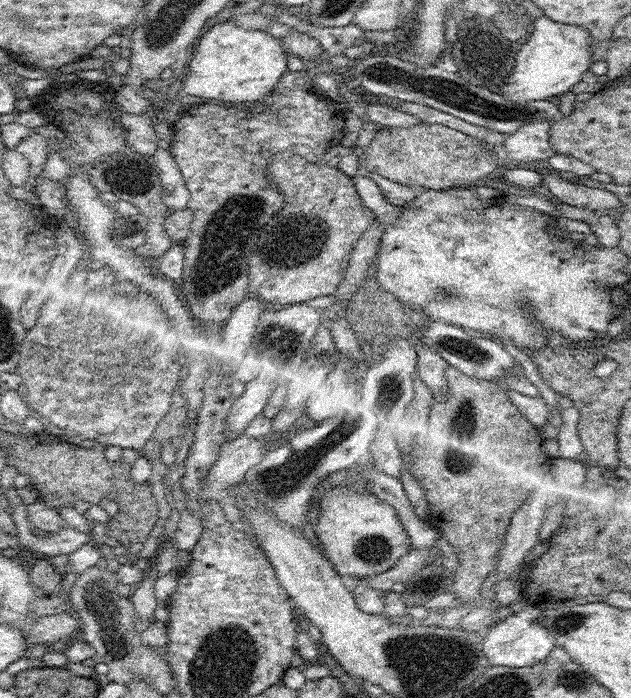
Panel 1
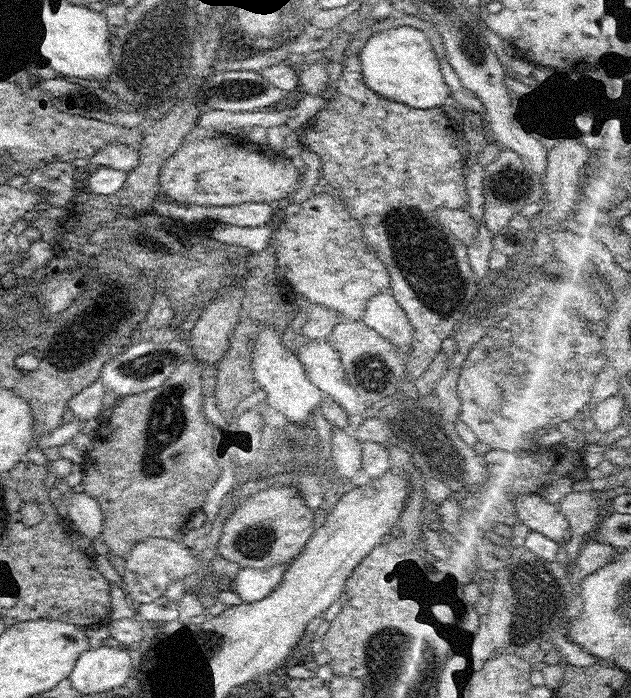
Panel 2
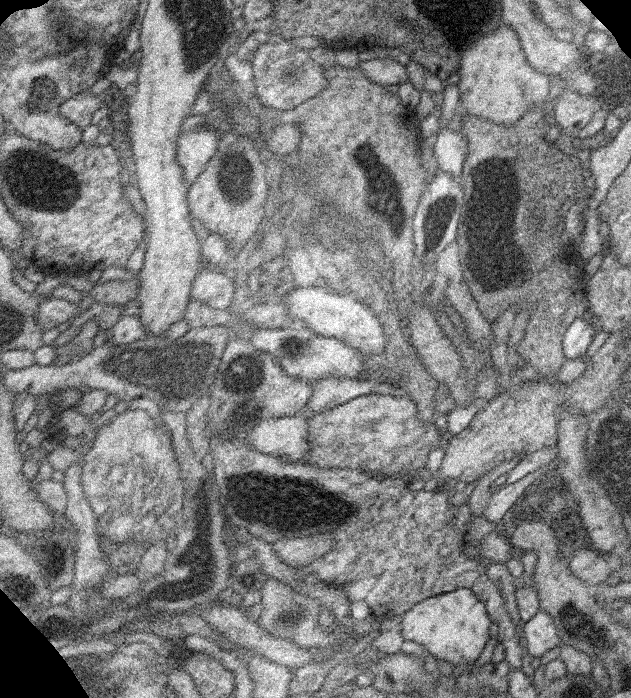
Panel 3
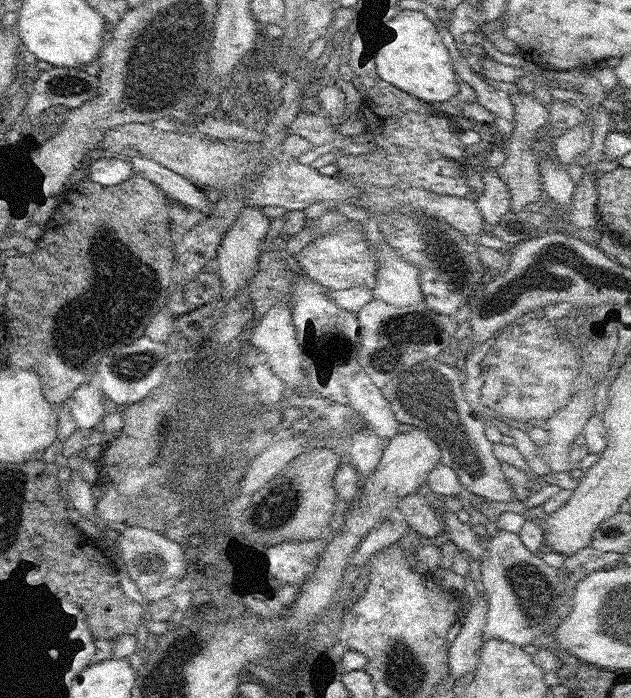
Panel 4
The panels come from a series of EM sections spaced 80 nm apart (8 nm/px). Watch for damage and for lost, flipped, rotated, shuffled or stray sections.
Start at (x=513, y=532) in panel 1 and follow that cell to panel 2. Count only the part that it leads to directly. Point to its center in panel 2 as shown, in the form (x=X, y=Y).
(x=87, y=513)

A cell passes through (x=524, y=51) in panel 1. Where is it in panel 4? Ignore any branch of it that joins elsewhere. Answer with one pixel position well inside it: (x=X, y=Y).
(x=57, y=24)

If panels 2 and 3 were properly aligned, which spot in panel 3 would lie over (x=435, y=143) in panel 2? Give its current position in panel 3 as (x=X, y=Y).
(x=379, y=589)

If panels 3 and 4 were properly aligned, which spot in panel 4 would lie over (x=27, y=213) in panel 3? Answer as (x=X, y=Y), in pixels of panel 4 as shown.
(x=432, y=657)

